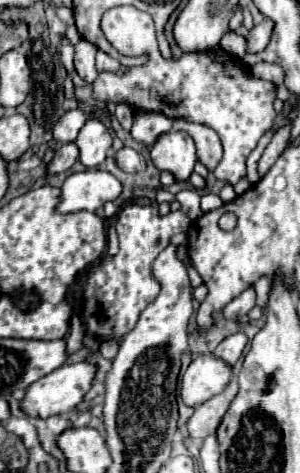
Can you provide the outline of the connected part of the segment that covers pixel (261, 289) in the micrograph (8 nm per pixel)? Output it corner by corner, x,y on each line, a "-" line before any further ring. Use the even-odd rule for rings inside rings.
260,277
256,283
254,283
254,289
256,289
256,295
258,295
258,307
264,309
266,301
268,301
268,289
270,289
270,279
268,277

